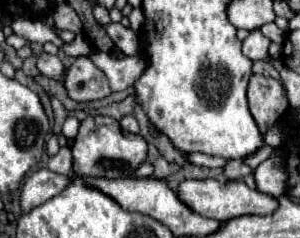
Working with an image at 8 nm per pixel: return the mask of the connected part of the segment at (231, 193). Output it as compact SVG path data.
M205 178L205 180L183 180L177 186L177 196L183 204L187 204L193 212L207 216L207 218L215 218L215 220L231 220L243 214L271 214L277 208L277 198L263 194L259 190L251 190L247 188L245 182L217 182L213 178Z

